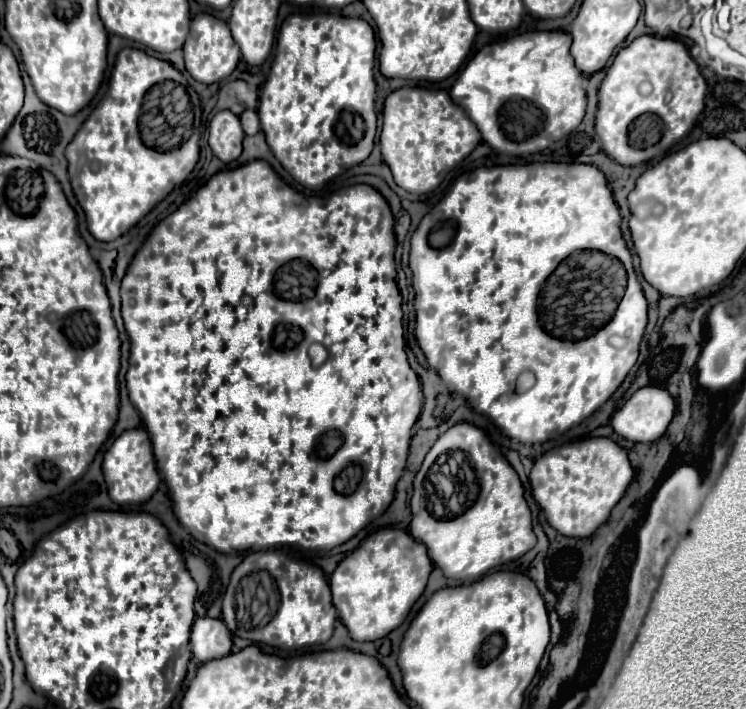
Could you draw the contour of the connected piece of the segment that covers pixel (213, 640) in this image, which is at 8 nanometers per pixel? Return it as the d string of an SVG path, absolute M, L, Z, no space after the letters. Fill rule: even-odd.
M198 617L192 625L190 647L192 647L196 661L200 661L200 663L224 657L232 651L230 631L222 623L222 619Z

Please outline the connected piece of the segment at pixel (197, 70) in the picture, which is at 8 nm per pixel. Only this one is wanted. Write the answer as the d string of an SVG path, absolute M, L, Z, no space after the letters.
M198 13L190 21L190 33L184 43L184 61L186 61L188 73L196 81L210 85L210 83L222 81L224 77L228 77L234 71L234 67L240 61L240 51L238 51L238 45L234 43L230 29L224 21L216 19L210 13Z

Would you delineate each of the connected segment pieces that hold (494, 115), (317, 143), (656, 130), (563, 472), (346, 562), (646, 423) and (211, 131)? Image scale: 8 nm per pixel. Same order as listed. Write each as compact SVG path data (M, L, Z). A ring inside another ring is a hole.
M528 31L504 41L484 45L464 65L462 73L450 89L450 99L462 107L468 119L480 129L484 143L500 153L514 157L542 151L550 143L566 137L580 125L586 113L584 75L574 65L570 55L570 35L566 31Z
M316 13L290 15L284 19L276 41L276 55L260 91L258 117L266 143L296 183L308 189L322 187L326 181L334 179L348 167L358 165L370 155L376 135L374 59L376 33L358 17Z
M640 35L640 37L634 39L628 47L624 47L624 49L618 51L618 55L614 57L614 63L610 65L610 69L608 69L608 73L606 73L606 77L604 77L602 85L600 85L600 89L598 89L596 135L598 135L598 139L600 139L600 143L602 143L604 151L606 151L606 155L610 155L612 159L616 159L620 165L640 165L640 163L644 163L644 161L650 161L650 159L656 157L656 155L666 153L672 143L676 143L680 137L684 137L684 135L692 129L694 121L698 119L698 115L700 115L702 109L704 109L704 97L706 97L706 79L702 77L700 67L698 67L696 61L690 57L683 43L672 38L656 37L656 35Z
M594 437L556 447L538 457L530 471L530 485L536 503L558 533L590 537L624 495L632 475L626 449L608 437Z
M383 528L348 553L329 577L338 617L356 641L374 641L396 629L422 595L432 571L426 547L405 530Z
M638 389L614 415L612 429L634 443L652 443L664 435L674 417L674 399L666 389Z
M220 111L212 117L208 127L208 145L220 161L230 163L238 159L242 153L242 139L244 131L240 127L238 115L234 115L232 111Z

